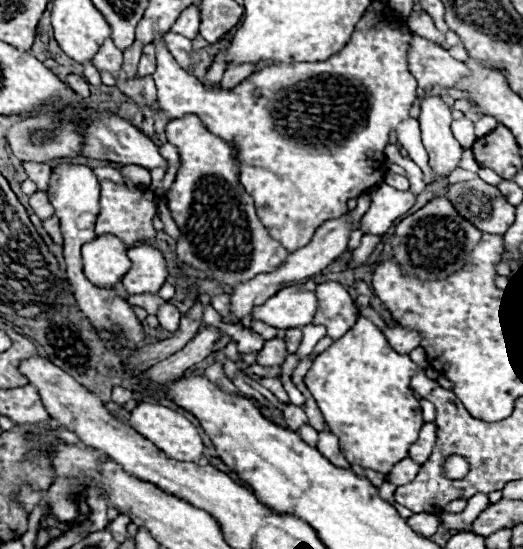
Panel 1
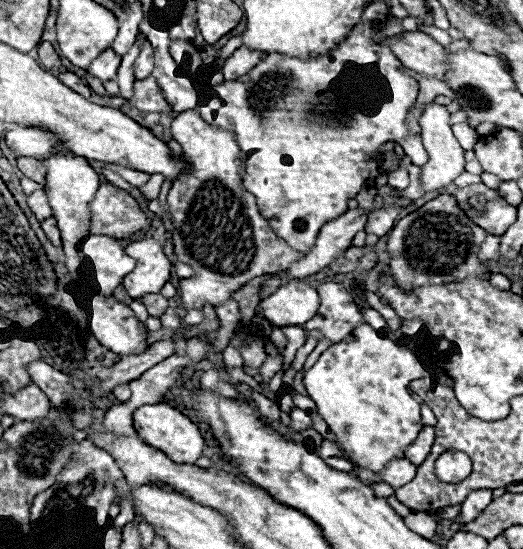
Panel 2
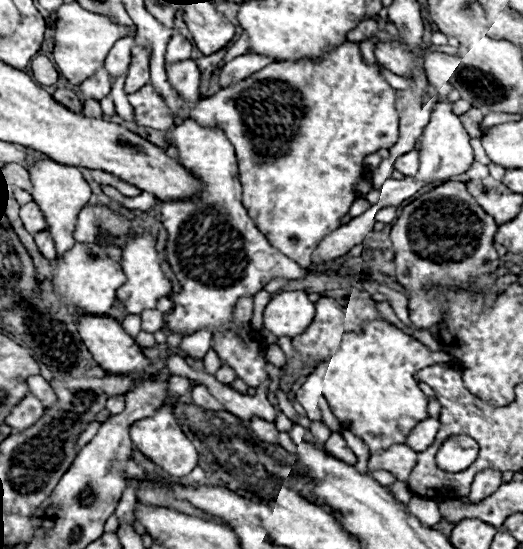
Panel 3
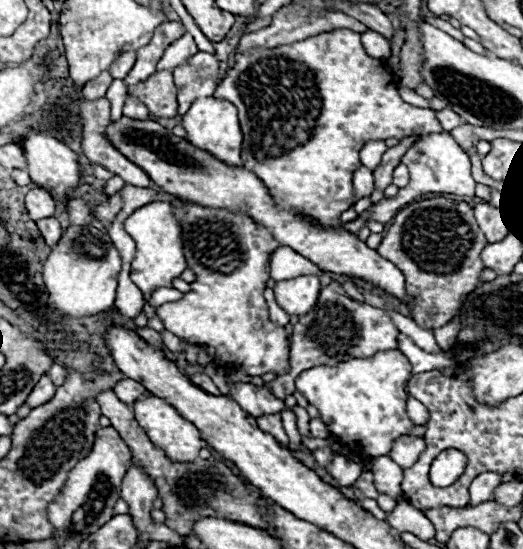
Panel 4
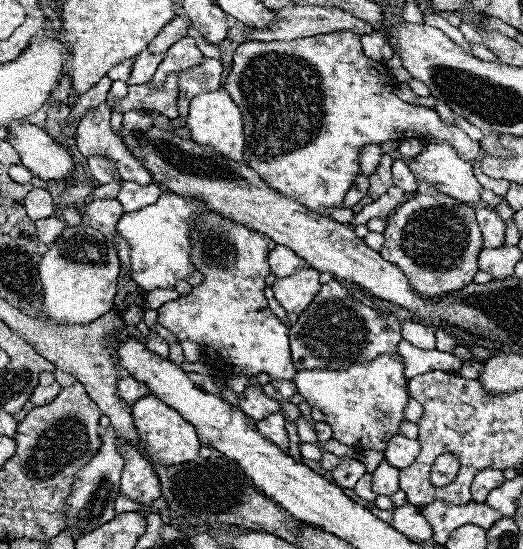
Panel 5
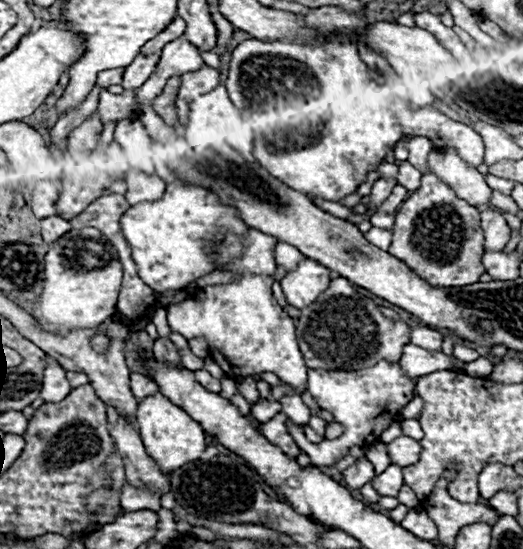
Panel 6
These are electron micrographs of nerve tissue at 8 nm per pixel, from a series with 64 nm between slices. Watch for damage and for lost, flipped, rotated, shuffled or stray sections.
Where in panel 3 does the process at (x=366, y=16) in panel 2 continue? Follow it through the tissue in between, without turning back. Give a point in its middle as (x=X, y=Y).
(x=369, y=26)

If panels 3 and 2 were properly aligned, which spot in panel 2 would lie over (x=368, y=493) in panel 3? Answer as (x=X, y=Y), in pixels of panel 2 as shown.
(x=362, y=506)

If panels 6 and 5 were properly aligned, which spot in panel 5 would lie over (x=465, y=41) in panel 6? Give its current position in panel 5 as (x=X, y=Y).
(x=471, y=38)

